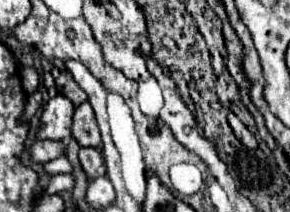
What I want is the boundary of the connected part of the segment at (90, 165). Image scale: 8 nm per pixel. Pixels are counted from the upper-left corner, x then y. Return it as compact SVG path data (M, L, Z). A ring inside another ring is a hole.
M80 148L78 158L80 158L80 166L86 172L88 180L94 180L98 176L98 168L102 168L102 164L104 164L102 152L96 148Z

